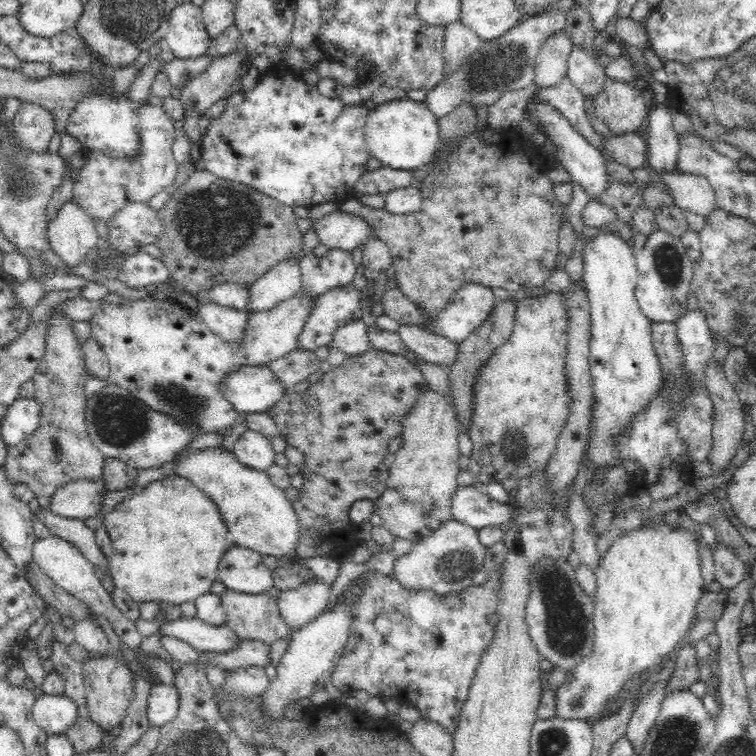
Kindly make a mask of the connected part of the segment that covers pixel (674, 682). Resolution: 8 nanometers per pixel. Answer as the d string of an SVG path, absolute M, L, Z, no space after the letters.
M685 644L677 653L674 671L666 684L666 694L688 689L696 681L700 681L696 650L694 646Z

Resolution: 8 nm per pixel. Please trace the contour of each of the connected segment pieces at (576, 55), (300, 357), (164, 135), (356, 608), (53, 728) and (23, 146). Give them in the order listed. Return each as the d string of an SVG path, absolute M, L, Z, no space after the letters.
M578 45L570 51L567 66L567 77L582 95L592 99L605 83L605 68L598 64L591 52Z
M297 348L282 358L270 362L268 368L286 392L289 392L294 390L296 384L307 380L312 373L317 372L320 361L314 352Z
M142 104L138 108L136 131L142 143L142 153L132 159L114 159L94 151L84 150L89 154L86 164L77 170L73 184L73 196L70 201L78 203L94 220L107 222L130 201L148 203L152 196L161 190L171 190L177 175L178 165L172 152L176 140L176 128L161 105Z
M500 566L496 570L490 570L486 582L481 585L472 584L464 590L447 595L439 595L432 589L406 589L400 585L394 573L383 574L376 570L366 571L352 580L340 596L343 600L350 598L354 586L357 586L357 597L349 604L350 634L338 657L331 683L344 693L363 690L370 697L378 696L381 700L394 698L401 704L417 707L420 718L436 722L454 734L479 658L496 634L495 626L488 621L488 616L496 612L498 604L501 587L499 568Z
M65 694L40 695L32 708L35 723L46 731L48 736L65 734L80 715L74 701Z
M21 102L13 120L13 133L20 151L47 152L54 132L54 119L49 110L33 102Z

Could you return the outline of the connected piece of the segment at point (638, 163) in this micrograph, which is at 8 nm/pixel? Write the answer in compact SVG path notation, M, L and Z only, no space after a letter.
M639 132L617 134L603 138L604 150L601 156L606 160L612 157L618 164L629 169L646 167L647 145Z

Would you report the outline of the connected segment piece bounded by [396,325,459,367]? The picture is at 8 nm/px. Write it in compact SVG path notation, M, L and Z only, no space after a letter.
M400 325L396 330L406 348L430 363L450 367L458 356L458 343L418 325Z

